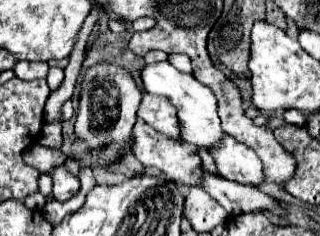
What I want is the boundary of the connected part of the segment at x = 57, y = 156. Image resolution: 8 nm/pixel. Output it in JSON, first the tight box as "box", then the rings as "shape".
{"box":[23,143,67,173],"shape":[[[39,143],[31,145],[23,152],[25,163],[35,167],[40,173],[52,172],[66,159],[67,157],[60,150],[46,148]]]}

